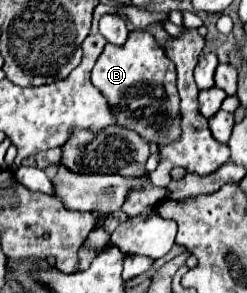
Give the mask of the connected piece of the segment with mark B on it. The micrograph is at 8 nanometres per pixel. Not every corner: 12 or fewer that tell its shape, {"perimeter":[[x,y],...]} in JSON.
{"perimeter":[[153,34],[105,44],[91,82],[117,126],[181,138],[177,68]]}

